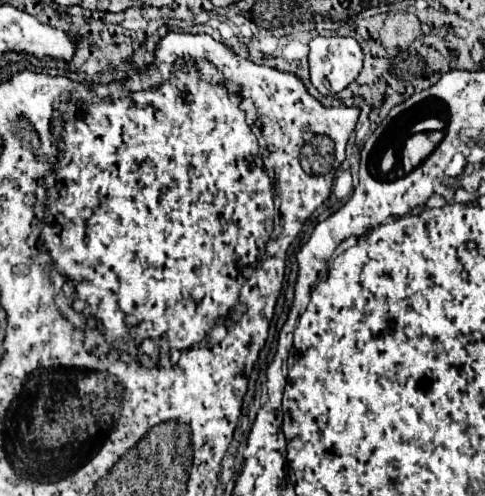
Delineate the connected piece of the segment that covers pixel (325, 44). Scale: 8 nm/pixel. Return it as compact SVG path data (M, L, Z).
M315 37L309 43L309 77L321 95L337 95L363 69L363 51L351 37Z

